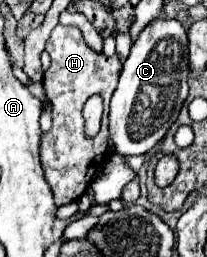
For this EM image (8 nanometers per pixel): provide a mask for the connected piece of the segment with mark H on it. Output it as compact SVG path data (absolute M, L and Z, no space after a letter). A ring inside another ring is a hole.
M56 25L50 39L46 41L46 51L50 53L50 67L44 73L44 89L48 99L52 101L52 129L40 139L40 161L42 169L46 169L46 183L54 193L56 205L66 205L76 201L90 181L98 175L102 163L110 155L108 141L108 103L116 89L118 75L122 69L122 61L118 53L112 57L90 49L76 27ZM100 93L104 99L104 117L102 129L96 137L86 135L82 107L90 95Z

